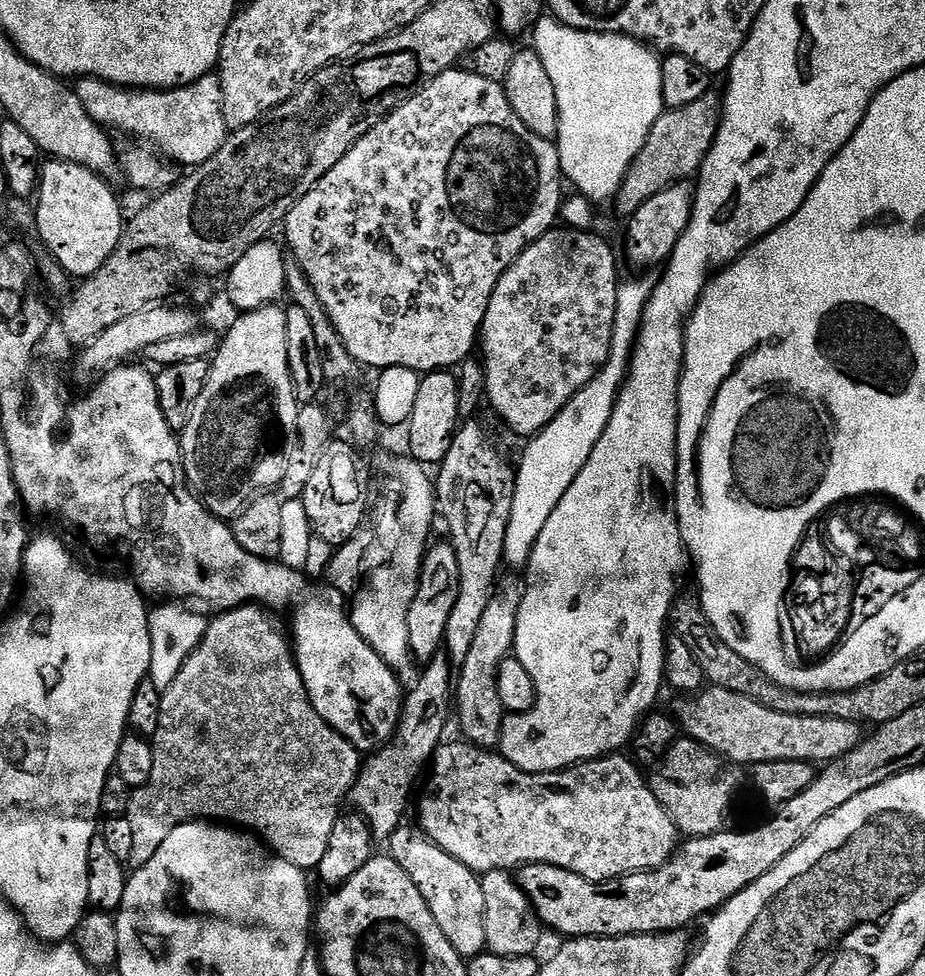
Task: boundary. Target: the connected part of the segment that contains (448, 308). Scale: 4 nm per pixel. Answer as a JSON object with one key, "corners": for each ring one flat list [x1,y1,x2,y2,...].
{"corners":[[453,70,451,72,443,72,438,78,434,78,430,83,423,85,416,95,412,96,401,104,400,107,393,110,382,122,378,122,378,126,374,126,363,136,363,138,354,145,346,154,346,158,342,158,342,162,338,162,338,166,334,166,334,170,330,170,320,181,309,190,306,195,299,200,288,212,288,216,283,222,282,232,286,234,288,242,287,247,300,265,303,266,303,272,310,279,311,285,318,293,318,298,322,301,322,306,326,307,326,312,330,316,331,322,334,323,334,328,338,330,338,334,342,335,342,340,346,342,347,349,352,357,361,366,376,368,375,370,383,370,390,367,408,367,419,374,427,374,430,372,439,372,453,369,462,364,465,360,471,357,471,352,480,336,480,331,483,329,486,310,489,309,490,298,494,294,494,286,498,286,498,282,502,278,502,274,506,269,515,262,522,254,522,250,526,250,538,238,542,238,557,227,558,221,561,219,561,205,564,188,562,185,562,175,560,171,560,158,557,145,553,141,546,138,538,138,538,134,530,134,530,130,526,130,526,126,522,122,522,118,518,118,518,114,514,114,514,110,510,106,510,102,504,93,503,84,498,82,490,82,490,78,482,78,478,74,467,70]]}

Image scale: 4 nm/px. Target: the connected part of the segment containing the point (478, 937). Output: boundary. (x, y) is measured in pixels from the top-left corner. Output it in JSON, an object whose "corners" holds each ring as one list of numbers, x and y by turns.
{"corners":[[401,826,394,830,386,841,387,855,391,856,394,862,398,862,398,866,402,866,406,874,410,874,414,886,418,886,418,894,426,898,426,906,430,906,430,914,434,914,438,930,446,934,446,942,450,942,450,946,454,946,454,950,460,956,479,956,488,947,486,901,482,895,480,876,462,866,458,858,450,858,446,850,439,848,423,832,412,828]]}

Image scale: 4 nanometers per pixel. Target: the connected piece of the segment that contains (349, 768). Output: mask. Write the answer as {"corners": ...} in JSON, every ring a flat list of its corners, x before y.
{"corners":[[245,604,243,608,230,608,213,615,208,620,208,629,200,639,200,645,192,651,190,658,178,670,178,678,170,687,162,692,162,719,158,722,156,735,151,737,152,753,154,754,154,770,150,770,150,782,146,786,135,789,132,801,127,810,127,818,134,832,134,850,130,850,127,863,133,869,146,866,150,858,154,858,154,850,166,842,170,830,183,824,193,822,227,822,232,826,239,826,255,834,275,855,286,862,305,870,319,869,322,857,326,854,326,846,330,843,330,833,334,830,334,822,342,814,340,803,345,803,346,797,356,784,362,767,361,753,342,734,338,734,314,710,310,698,306,694,306,686,302,682,302,674,296,668,296,658,292,650,289,637,280,629,273,613,263,606]]}

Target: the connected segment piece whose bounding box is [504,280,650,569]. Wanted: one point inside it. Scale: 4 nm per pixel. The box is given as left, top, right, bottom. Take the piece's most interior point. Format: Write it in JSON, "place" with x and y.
{"place":[555,456]}

